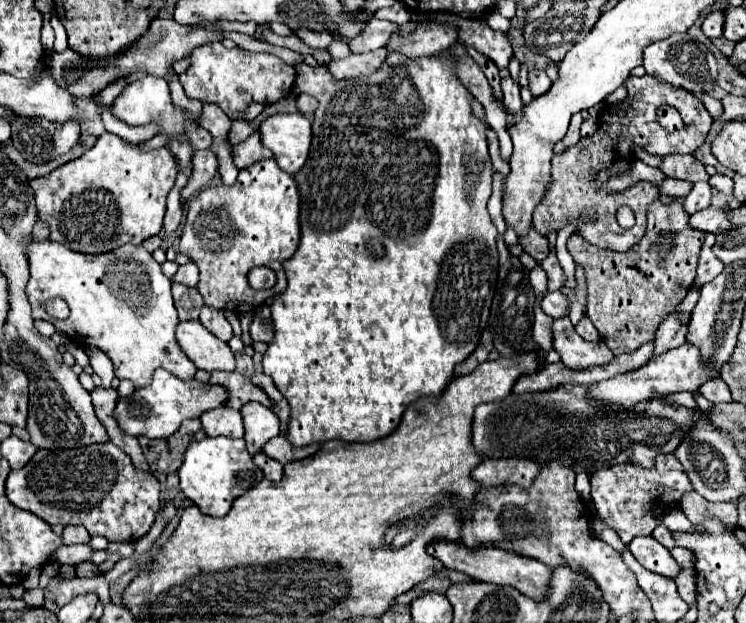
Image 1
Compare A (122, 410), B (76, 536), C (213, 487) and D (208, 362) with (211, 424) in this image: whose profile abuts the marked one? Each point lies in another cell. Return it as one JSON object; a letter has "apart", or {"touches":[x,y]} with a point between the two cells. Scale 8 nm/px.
{"A":{"touches":[212,408]},"B":"apart","C":{"touches":[224,436]},"D":"apart"}

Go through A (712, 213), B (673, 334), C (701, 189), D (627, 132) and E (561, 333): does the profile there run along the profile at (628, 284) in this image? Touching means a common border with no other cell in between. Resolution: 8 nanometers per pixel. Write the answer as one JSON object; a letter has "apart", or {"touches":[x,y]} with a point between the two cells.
{"A":{"touches":[693,228]},"B":{"touches":[661,324]},"C":{"touches":[683,208]},"D":{"touches":[619,250]},"E":{"touches":[607,346]}}

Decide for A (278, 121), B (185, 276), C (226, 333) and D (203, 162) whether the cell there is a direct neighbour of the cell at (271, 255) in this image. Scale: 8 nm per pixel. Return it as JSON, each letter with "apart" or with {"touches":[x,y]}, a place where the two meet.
{"A":{"touches":[281,168]},"B":{"touches":[198,272]},"C":{"touches":[214,308]},"D":{"touches":[197,192]}}

